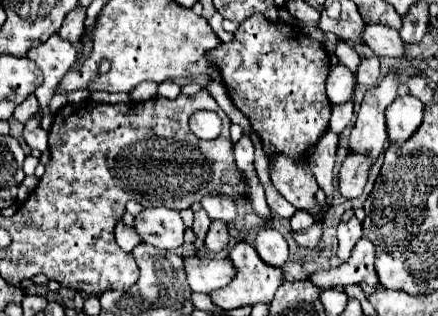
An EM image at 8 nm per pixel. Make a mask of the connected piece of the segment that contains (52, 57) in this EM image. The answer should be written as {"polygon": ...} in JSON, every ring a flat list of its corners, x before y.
{"polygon":[[55,33,53,37,49,37,49,41,29,49,27,57,31,61,35,61,45,75,45,81,35,91,39,103,43,107,51,101,61,77,77,61,77,47,73,47,69,41,61,41,61,37,57,37,57,33]]}

